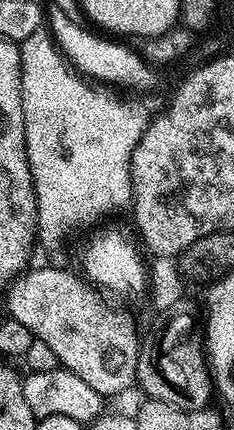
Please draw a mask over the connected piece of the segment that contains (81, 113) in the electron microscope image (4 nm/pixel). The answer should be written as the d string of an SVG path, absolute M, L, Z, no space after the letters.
M41 27L33 31L20 46L20 94L24 112L24 150L28 152L30 171L36 192L38 241L56 249L71 229L88 225L132 199L132 152L144 133L143 117L128 101L119 101L103 93L95 84L77 75L64 54L54 44L51 33Z

